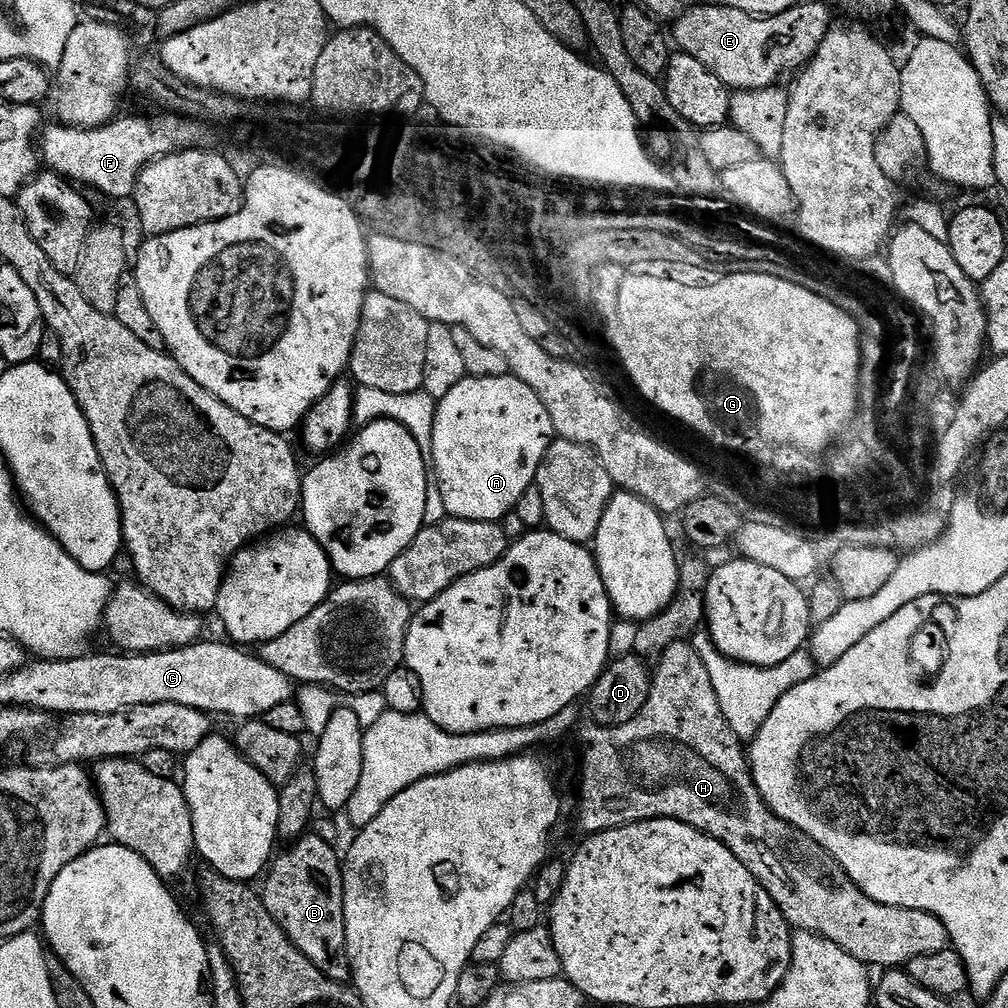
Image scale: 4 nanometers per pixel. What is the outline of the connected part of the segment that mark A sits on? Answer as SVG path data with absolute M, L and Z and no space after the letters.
M509 374L481 380L477 376L468 376L458 382L458 386L436 405L430 457L434 465L434 482L442 490L442 502L446 502L448 516L458 520L503 521L503 516L515 509L518 498L535 485L536 472L553 439L546 406L542 406L538 394L517 376Z

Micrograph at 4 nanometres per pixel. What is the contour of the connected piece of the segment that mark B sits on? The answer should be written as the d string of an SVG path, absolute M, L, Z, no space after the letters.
M305 834L299 840L291 841L284 853L277 855L271 861L266 875L263 877L262 899L266 910L270 910L270 918L282 926L286 938L322 970L332 980L347 981L352 974L352 963L348 957L346 946L346 930L344 929L344 869L342 867L341 853L332 849L328 840L320 836Z

